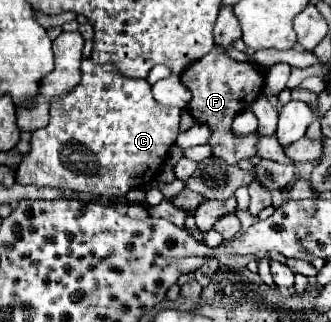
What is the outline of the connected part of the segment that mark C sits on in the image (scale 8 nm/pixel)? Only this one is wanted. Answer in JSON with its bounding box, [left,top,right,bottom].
[16,58,180,200]

